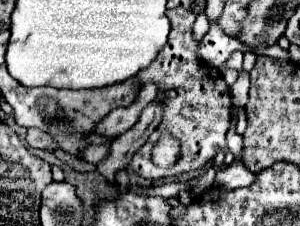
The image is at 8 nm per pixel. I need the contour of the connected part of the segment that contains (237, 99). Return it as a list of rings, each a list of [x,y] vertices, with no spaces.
[[[242,71],[236,82],[229,88],[233,107],[245,107],[248,102],[249,89],[250,75],[249,73]]]

